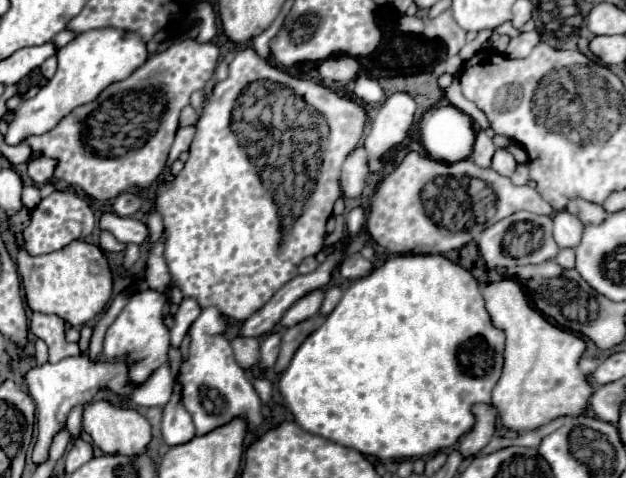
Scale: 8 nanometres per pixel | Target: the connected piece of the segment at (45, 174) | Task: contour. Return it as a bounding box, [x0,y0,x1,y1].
[27,155,57,185]

